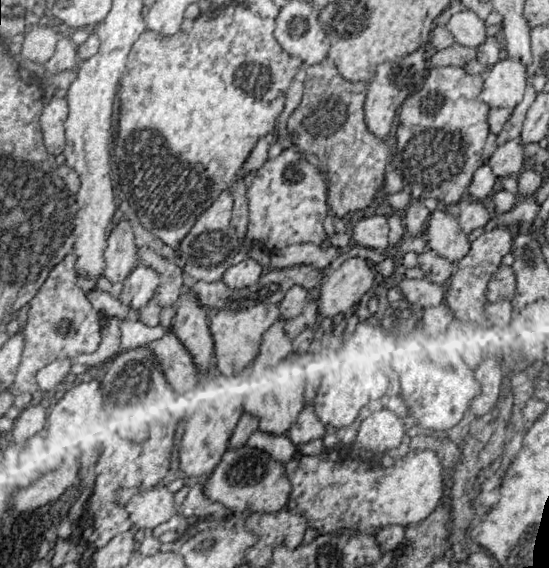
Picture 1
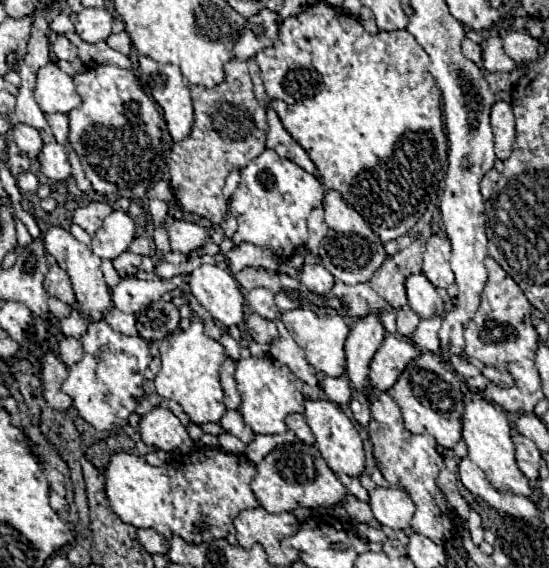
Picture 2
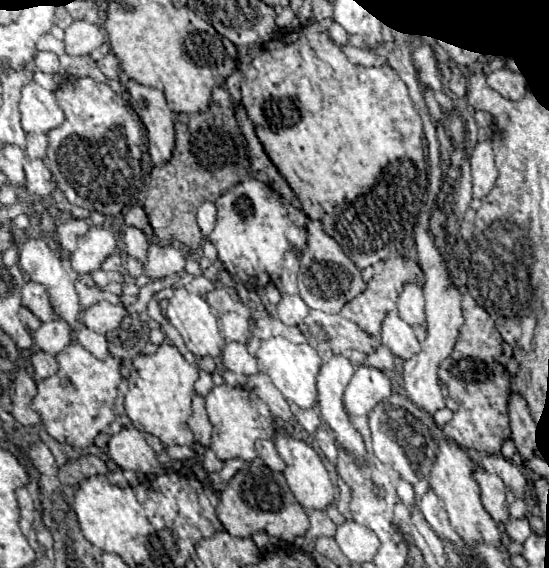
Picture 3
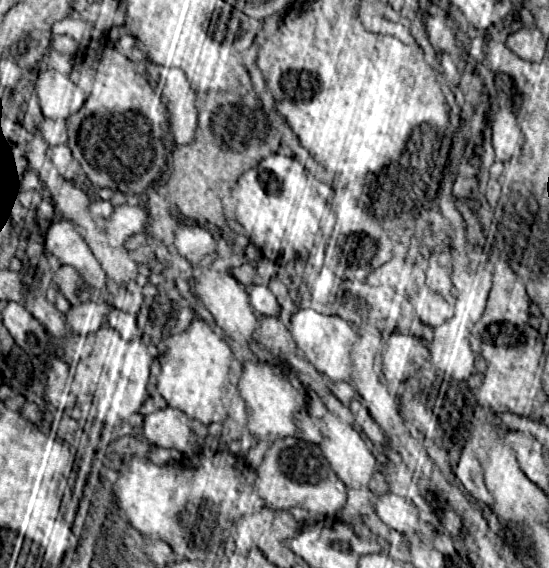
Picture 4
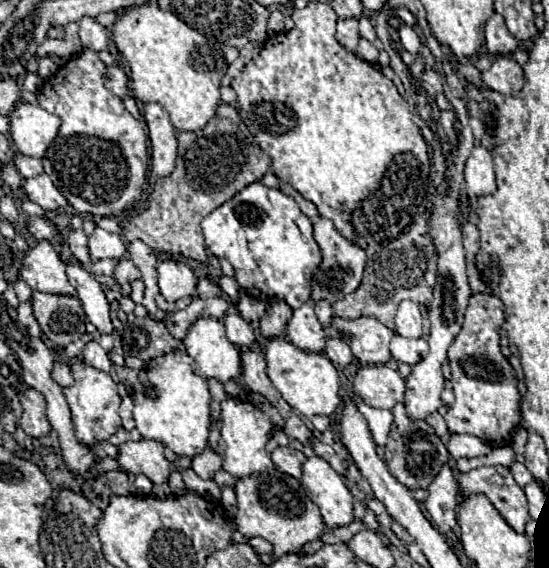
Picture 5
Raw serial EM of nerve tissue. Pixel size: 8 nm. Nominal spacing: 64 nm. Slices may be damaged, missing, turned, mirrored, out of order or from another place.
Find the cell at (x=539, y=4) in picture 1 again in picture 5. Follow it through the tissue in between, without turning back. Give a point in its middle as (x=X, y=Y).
(x=1, y=13)

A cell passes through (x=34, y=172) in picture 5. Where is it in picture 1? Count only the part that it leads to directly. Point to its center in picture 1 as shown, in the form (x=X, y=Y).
(x=497, y=117)

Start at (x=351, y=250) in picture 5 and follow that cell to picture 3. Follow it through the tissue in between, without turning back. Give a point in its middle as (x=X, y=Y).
(x=328, y=280)

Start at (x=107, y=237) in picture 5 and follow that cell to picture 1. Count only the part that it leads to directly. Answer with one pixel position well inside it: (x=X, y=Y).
(x=443, y=237)

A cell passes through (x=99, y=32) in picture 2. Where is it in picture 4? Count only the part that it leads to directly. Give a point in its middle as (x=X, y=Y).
(x=105, y=15)

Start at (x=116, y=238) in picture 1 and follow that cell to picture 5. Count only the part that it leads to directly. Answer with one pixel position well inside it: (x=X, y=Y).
(x=408, y=323)

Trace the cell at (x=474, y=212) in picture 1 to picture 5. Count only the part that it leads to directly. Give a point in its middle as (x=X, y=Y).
(x=78, y=240)

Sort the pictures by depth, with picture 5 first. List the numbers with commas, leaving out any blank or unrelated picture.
5, 4, 3, 2, 1

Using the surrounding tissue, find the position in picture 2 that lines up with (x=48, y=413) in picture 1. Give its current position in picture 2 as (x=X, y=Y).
(x=508, y=415)

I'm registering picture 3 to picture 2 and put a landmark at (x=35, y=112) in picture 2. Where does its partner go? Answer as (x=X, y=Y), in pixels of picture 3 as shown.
(x=15, y=127)

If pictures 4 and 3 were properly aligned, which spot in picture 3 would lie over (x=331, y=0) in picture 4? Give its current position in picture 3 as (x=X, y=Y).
(x=316, y=29)

